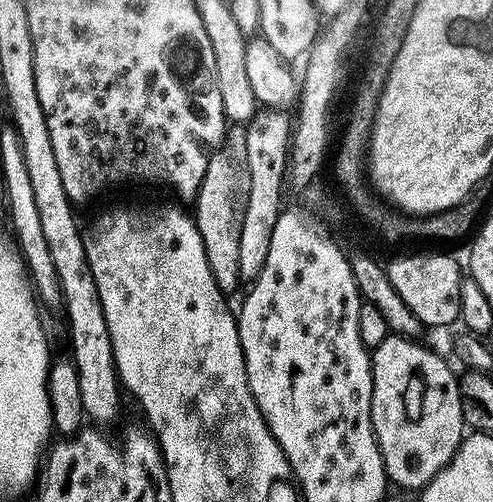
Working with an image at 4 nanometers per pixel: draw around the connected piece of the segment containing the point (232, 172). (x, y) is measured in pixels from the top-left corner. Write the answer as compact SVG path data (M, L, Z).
M231 124L226 133L226 144L224 149L227 149L230 153L222 153L223 151L213 152L211 158L208 159L207 171L203 175L202 185L199 187L199 193L196 195L194 200L194 218L196 221L196 228L202 235L203 248L206 249L206 259L210 264L212 274L214 274L215 283L218 285L221 292L225 295L231 295L237 287L241 286L241 279L239 277L239 210L238 206L240 203L240 193L238 197L238 189L242 181L239 181L238 169L240 173L240 165L236 163L236 155L243 154L245 149L245 126L243 124Z

